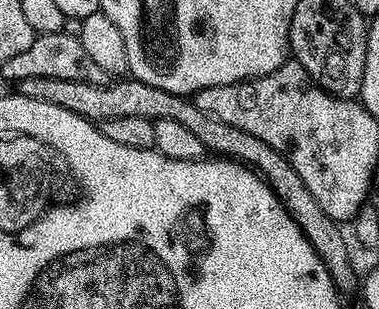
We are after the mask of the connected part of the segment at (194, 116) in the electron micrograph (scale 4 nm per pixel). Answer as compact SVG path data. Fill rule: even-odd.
M25 77L18 80L18 94L33 97L36 101L49 101L49 105L61 105L61 109L69 109L69 113L77 113L77 117L88 121L102 121L113 117L145 117L161 121L177 121L189 133L201 140L201 145L212 156L230 159L248 166L259 178L267 182L273 189L276 198L283 203L284 209L291 214L293 221L305 233L309 245L321 257L329 277L335 282L340 292L346 293L361 283L360 276L355 274L353 265L349 265L348 236L338 227L336 216L325 213L317 201L313 201L313 193L305 189L305 181L297 177L297 169L289 165L289 161L273 145L265 145L261 137L253 137L253 133L245 133L245 129L237 129L237 125L229 125L225 121L217 121L213 113L205 113L205 109L197 109L197 105L186 95L169 93L165 89L157 89L157 85L145 85L145 81L134 77L123 77L112 81L109 85L93 85L85 81L61 81L61 77Z

